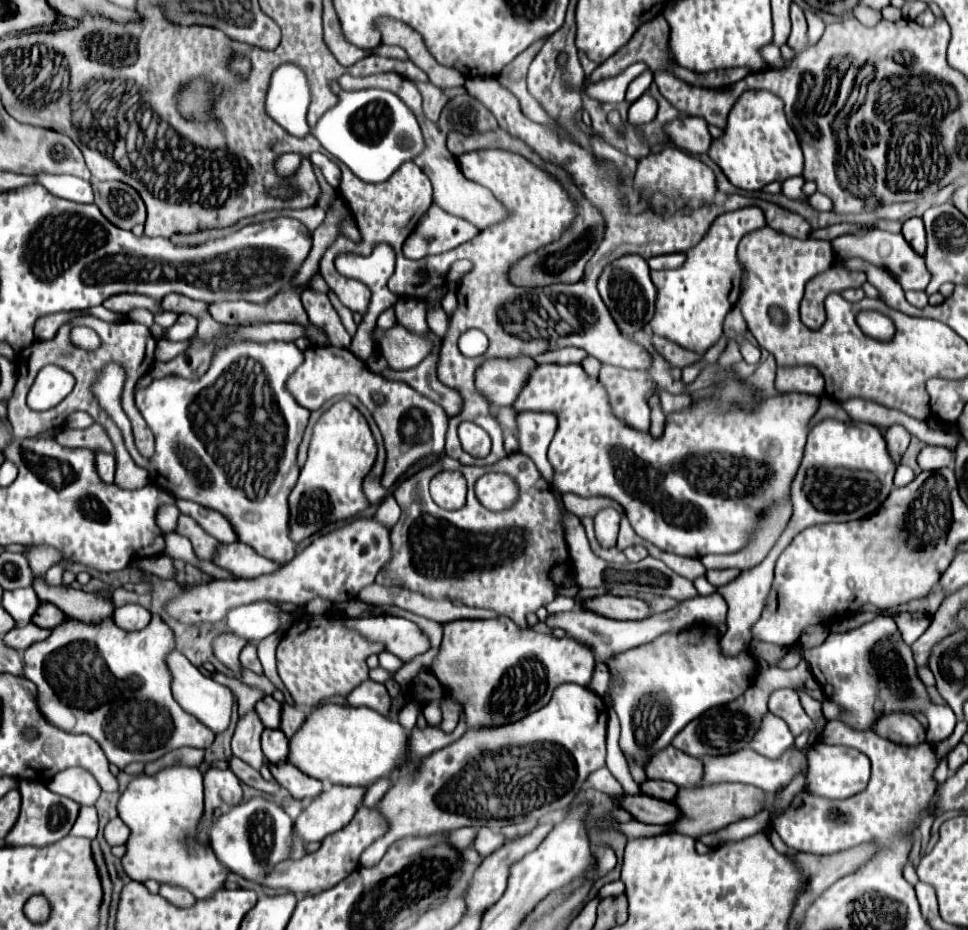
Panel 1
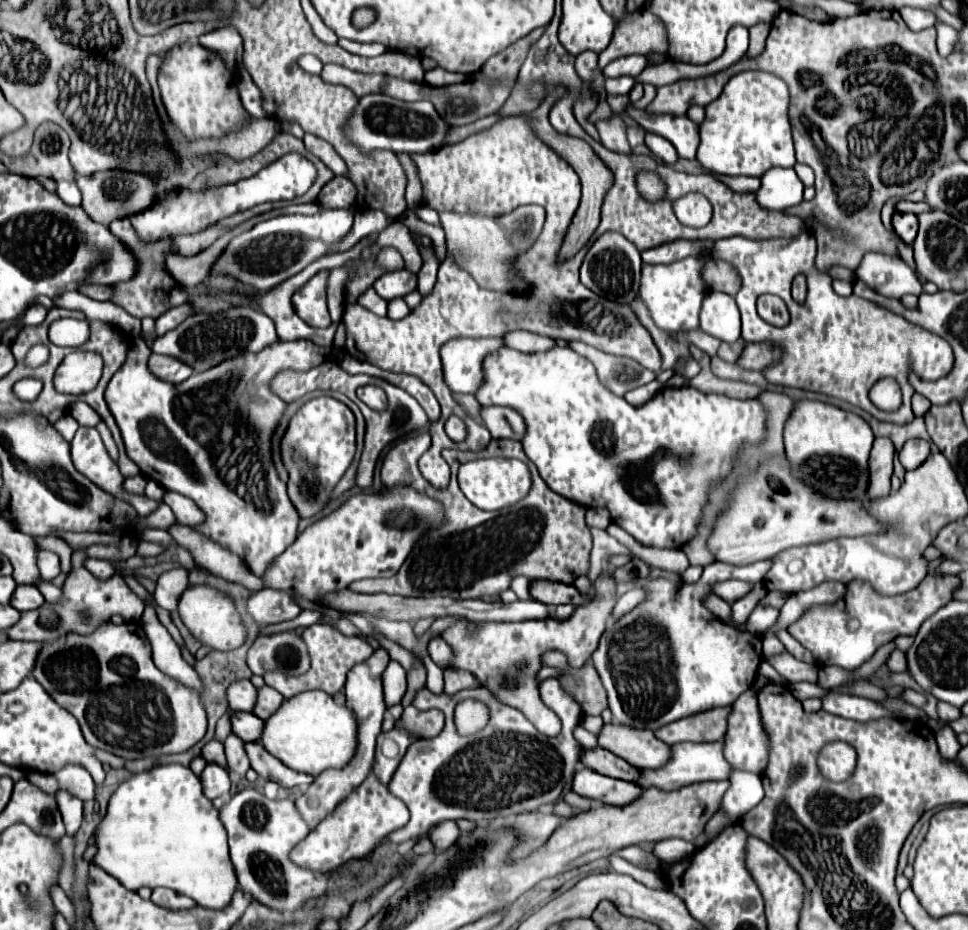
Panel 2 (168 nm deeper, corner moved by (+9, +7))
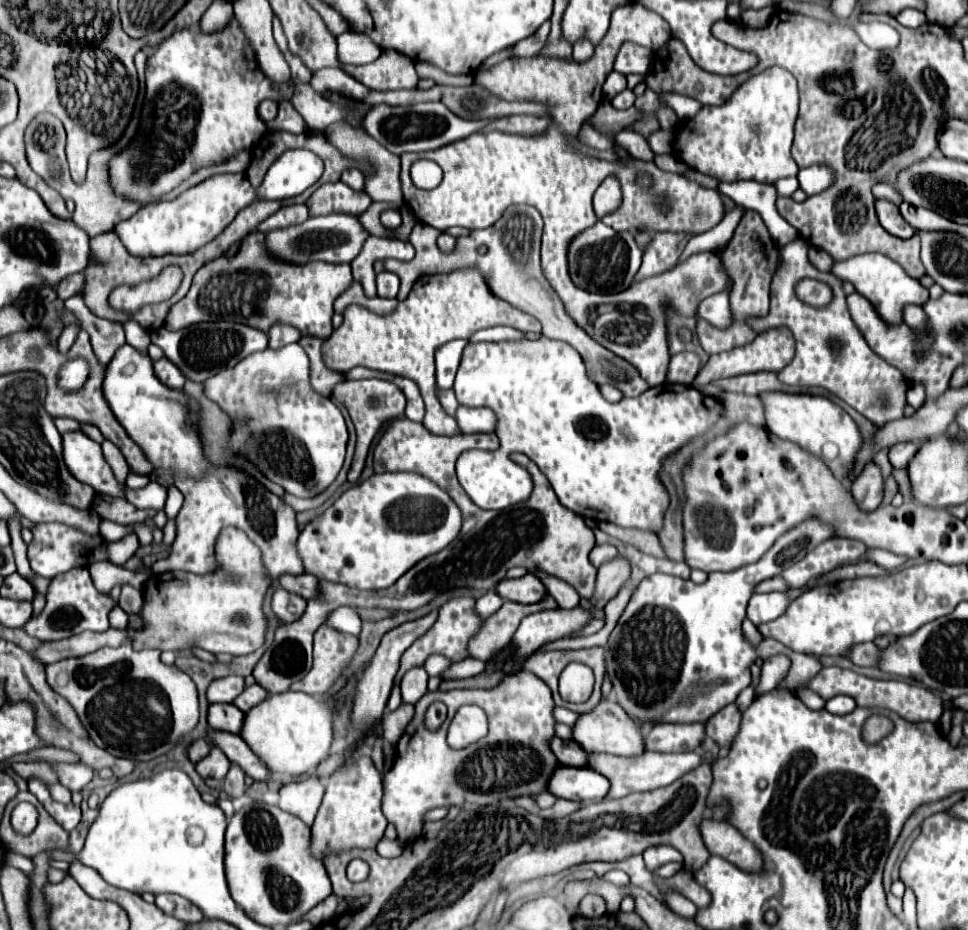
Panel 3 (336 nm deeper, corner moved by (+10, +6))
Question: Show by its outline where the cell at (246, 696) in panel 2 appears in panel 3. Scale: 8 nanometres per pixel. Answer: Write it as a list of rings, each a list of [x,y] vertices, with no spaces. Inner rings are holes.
[[[227,675],[227,677],[221,677],[209,685],[207,701],[209,703],[231,703],[243,689],[245,689],[243,677]]]

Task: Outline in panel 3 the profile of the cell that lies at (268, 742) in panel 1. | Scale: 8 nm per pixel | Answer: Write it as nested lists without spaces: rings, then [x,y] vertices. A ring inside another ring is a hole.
[[[215,703],[209,705],[207,721],[211,729],[217,731],[229,731],[229,733],[239,733],[243,727],[243,713],[235,705],[225,705],[225,703]]]

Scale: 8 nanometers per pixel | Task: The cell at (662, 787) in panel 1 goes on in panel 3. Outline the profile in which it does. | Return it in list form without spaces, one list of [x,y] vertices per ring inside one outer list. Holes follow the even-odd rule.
[[[551,737],[549,747],[561,765],[567,765],[567,767],[585,767],[587,765],[587,753],[571,739]]]

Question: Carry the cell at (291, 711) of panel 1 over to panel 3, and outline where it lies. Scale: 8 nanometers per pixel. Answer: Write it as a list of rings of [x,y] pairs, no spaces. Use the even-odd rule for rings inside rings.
[[[255,683],[255,685],[247,687],[247,689],[241,693],[241,697],[237,697],[233,703],[245,713],[245,711],[249,711],[251,707],[255,707],[259,701],[263,701],[267,695],[269,695],[269,693]]]

